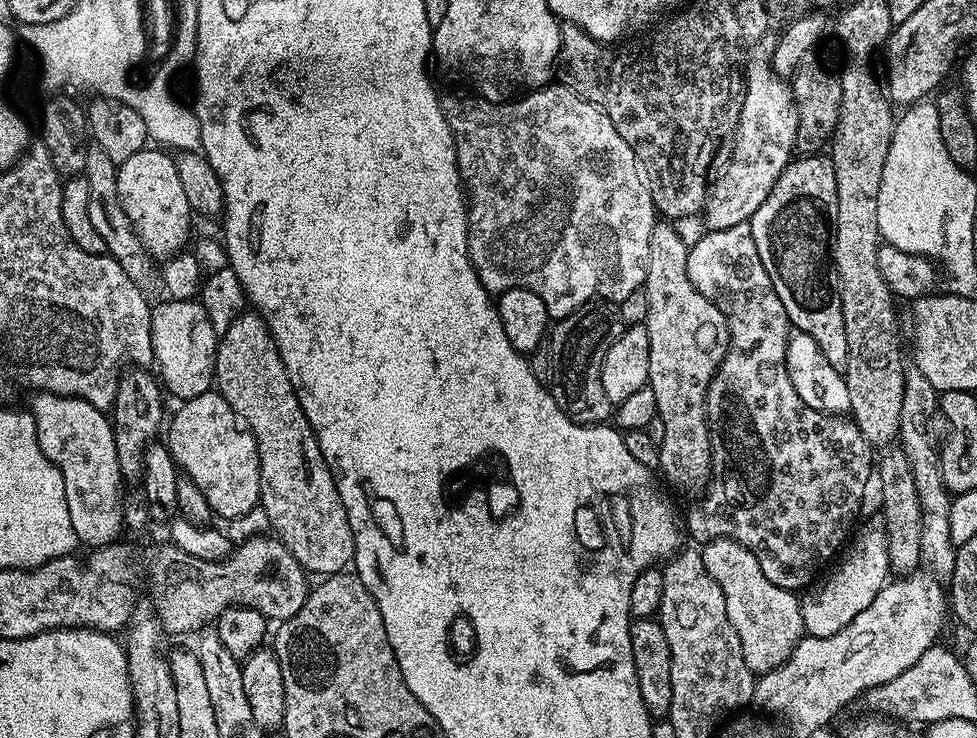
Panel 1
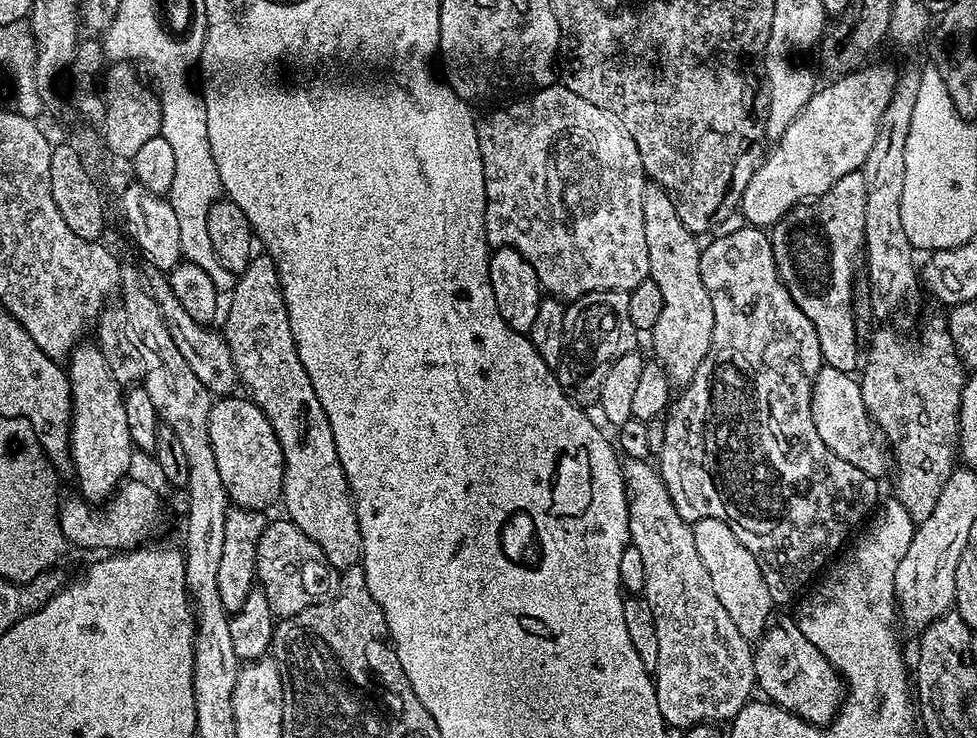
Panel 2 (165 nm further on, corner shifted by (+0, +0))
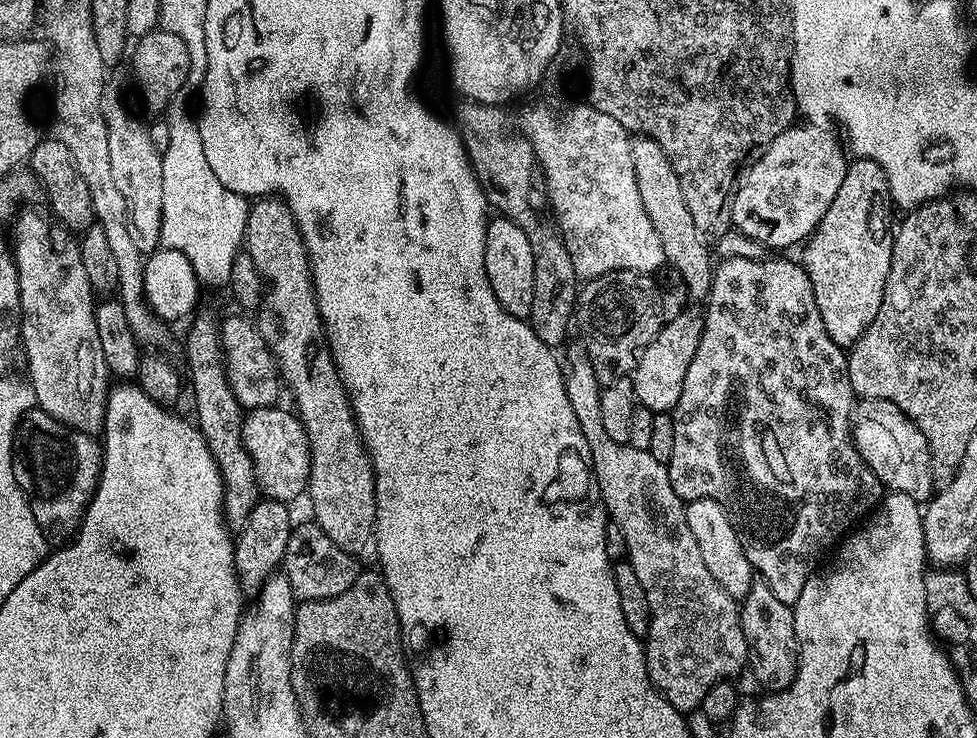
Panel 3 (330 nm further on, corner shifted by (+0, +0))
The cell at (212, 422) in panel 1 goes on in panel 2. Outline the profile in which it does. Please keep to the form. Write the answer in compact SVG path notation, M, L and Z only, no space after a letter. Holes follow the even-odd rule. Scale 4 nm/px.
M240 394L213 399L208 429L210 446L214 446L214 458L218 461L218 475L222 478L222 486L229 501L237 508L248 508L252 512L268 510L275 500L277 503L284 491L282 446L278 442L278 434L274 434L274 426L270 426L266 414L262 414L260 407L253 400Z

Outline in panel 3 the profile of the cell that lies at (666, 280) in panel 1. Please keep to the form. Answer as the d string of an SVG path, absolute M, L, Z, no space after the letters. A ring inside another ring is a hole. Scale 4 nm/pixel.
M640 136L632 140L632 157L638 194L642 194L642 206L646 206L646 214L650 214L654 230L658 230L665 261L680 271L679 279L684 282L693 301L707 301L708 292L712 289L714 259L708 253L709 241L698 230L698 226L694 226L690 210L686 210L686 202L682 198L682 182L678 182L678 174L673 170L666 150L662 150L662 146L658 146L658 142L649 136Z

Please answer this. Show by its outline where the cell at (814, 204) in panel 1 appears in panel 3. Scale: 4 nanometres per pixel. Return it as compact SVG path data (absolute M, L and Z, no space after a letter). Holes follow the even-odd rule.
M853 159L846 170L846 178L842 178L842 186L838 186L838 194L834 194L834 202L830 202L830 210L826 210L822 222L803 245L805 248L802 263L810 278L810 286L814 290L814 302L818 306L818 314L822 314L822 326L826 326L826 334L830 334L830 338L842 349L851 349L852 345L858 342L858 338L862 338L862 334L870 326L870 322L874 322L874 318L878 314L878 306L882 306L882 294L886 290L886 278L890 274L890 258L892 257L892 237L894 235L892 212L894 213L892 191L882 166L873 160Z

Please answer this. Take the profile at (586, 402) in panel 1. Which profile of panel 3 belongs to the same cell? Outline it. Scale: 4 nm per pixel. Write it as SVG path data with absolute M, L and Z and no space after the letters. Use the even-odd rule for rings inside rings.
M608 272L605 276L591 277L585 283L588 285L579 289L574 324L577 329L580 327L579 339L584 345L584 353L590 358L594 374L601 385L613 384L618 378L635 372L640 356L660 329L662 319L658 311L658 292L644 280L647 279L634 272Z

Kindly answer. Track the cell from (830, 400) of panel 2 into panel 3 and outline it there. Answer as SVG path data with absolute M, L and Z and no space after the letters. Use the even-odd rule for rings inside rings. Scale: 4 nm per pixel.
M861 399L852 413L852 440L866 466L888 492L905 492L918 502L933 495L932 459L926 438L894 402Z

